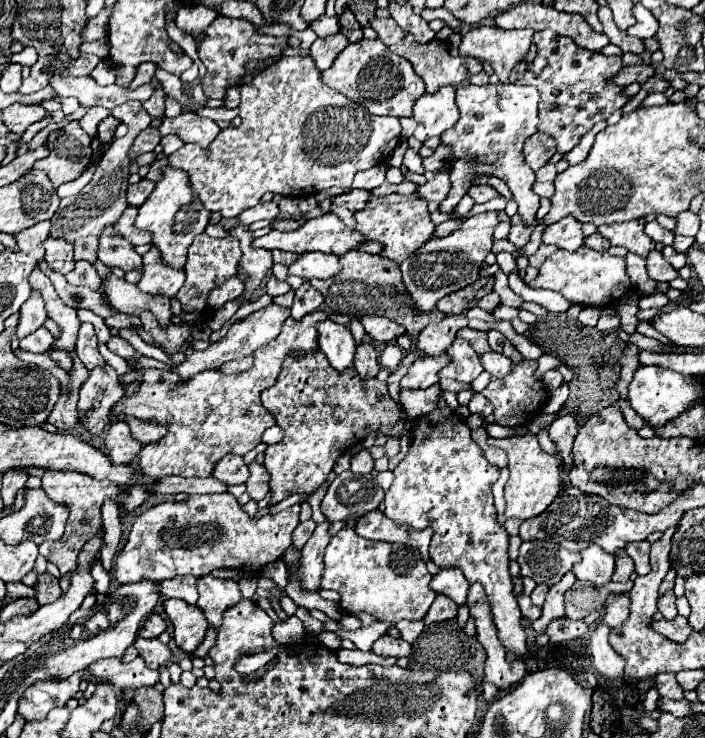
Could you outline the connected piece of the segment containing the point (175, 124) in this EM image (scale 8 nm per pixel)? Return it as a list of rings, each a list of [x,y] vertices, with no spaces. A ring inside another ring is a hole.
[[[181,113],[179,117],[165,117],[159,125],[161,137],[165,135],[177,135],[185,143],[195,143],[199,147],[209,147],[211,141],[219,133],[219,125],[211,119],[203,119],[197,113]]]

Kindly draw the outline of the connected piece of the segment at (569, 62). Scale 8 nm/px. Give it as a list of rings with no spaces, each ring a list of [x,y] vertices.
[[[551,29],[535,31],[533,43],[537,55],[529,63],[517,63],[511,71],[509,81],[515,85],[533,85],[539,91],[539,131],[551,135],[557,141],[559,153],[569,153],[579,139],[599,121],[621,109],[629,97],[623,95],[623,87],[613,85],[609,79],[619,75],[623,61],[621,57],[607,57],[579,49],[569,37],[561,37]]]

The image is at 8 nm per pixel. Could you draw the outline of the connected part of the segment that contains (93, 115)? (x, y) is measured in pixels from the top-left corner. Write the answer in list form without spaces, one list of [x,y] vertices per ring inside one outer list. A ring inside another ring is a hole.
[[[95,107],[95,109],[89,109],[89,111],[87,111],[87,115],[79,121],[79,125],[81,125],[81,129],[83,129],[89,137],[95,137],[95,135],[97,135],[97,125],[99,125],[105,117],[109,117],[109,115],[111,115],[111,111]]]

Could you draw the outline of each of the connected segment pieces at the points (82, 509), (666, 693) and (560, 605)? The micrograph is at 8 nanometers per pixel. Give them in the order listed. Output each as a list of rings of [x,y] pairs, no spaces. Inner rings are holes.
[[[47,471],[43,477],[43,491],[47,493],[47,497],[51,501],[63,501],[71,515],[69,515],[69,521],[67,521],[67,529],[65,529],[65,535],[63,539],[59,541],[45,541],[39,545],[39,553],[47,559],[47,561],[53,561],[61,575],[67,575],[71,573],[71,569],[75,569],[75,553],[79,553],[79,549],[101,529],[101,505],[107,497],[113,497],[117,499],[119,495],[119,487],[113,485],[111,481],[107,479],[93,479],[93,477],[87,477],[83,473],[77,473],[77,471]]]
[[[659,673],[655,677],[655,689],[661,697],[673,699],[673,701],[683,699],[683,689],[679,689],[679,685],[675,685],[675,675],[671,675],[671,673]]]
[[[567,573],[567,577],[563,577],[563,581],[559,581],[557,585],[553,585],[547,593],[547,601],[543,605],[543,615],[531,623],[531,627],[541,635],[545,633],[547,625],[553,621],[553,619],[559,619],[565,615],[565,603],[563,603],[563,595],[567,589],[571,589],[575,583],[575,575],[573,573]]]

